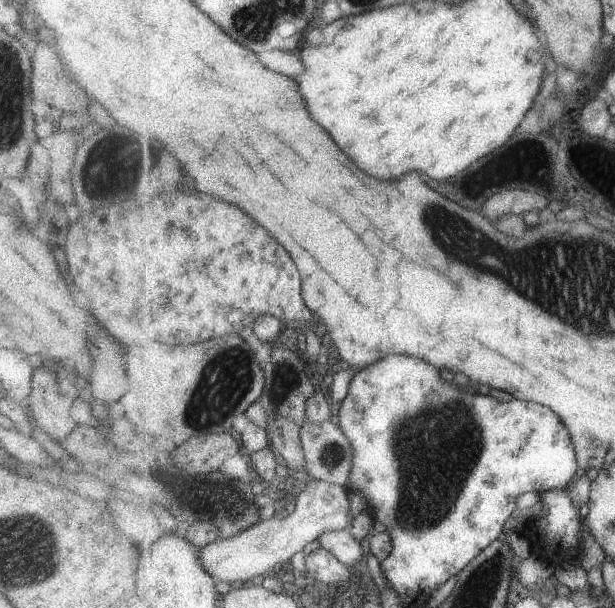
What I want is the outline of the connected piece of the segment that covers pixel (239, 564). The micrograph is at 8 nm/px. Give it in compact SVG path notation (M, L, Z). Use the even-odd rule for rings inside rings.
M311 478L310 484L297 498L296 510L285 519L266 519L230 539L219 539L201 550L203 568L218 582L234 585L254 583L279 573L298 554L327 533L352 528L352 500L349 491L339 485Z

